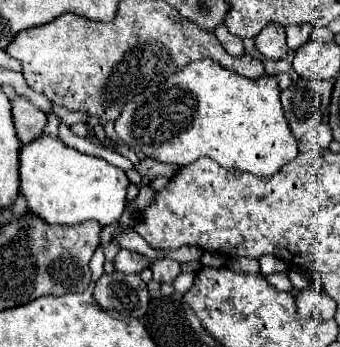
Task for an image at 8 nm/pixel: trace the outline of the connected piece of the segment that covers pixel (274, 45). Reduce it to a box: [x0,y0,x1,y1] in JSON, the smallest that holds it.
[255,24,289,60]

